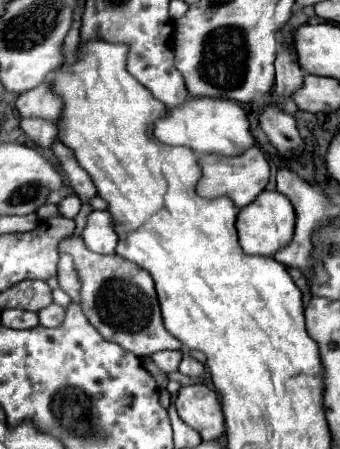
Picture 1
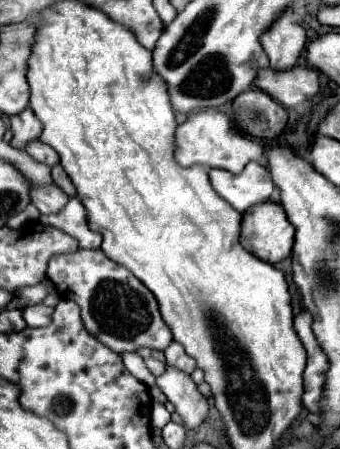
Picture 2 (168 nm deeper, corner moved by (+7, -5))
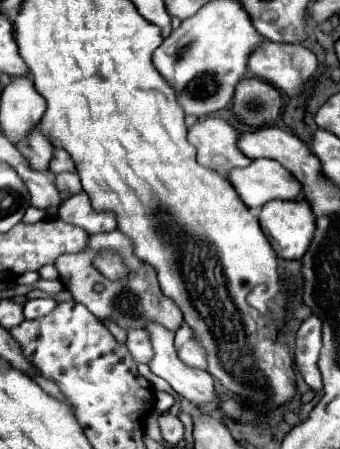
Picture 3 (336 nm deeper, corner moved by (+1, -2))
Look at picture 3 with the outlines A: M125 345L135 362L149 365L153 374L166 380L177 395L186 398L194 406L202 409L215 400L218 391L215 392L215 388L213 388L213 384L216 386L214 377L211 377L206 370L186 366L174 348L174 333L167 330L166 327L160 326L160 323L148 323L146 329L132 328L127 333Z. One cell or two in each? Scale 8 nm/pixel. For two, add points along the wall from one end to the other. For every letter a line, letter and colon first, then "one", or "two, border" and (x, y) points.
A: two, border (146, 329), (153, 350), (153, 355), (148, 364)

